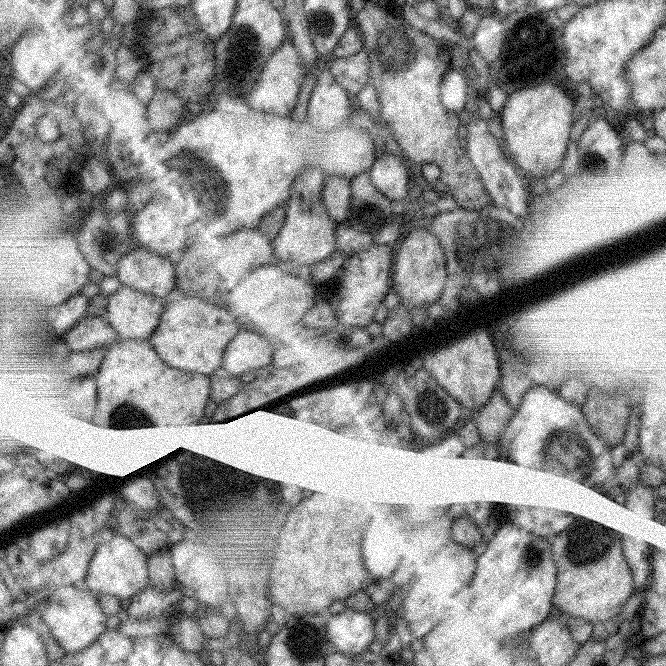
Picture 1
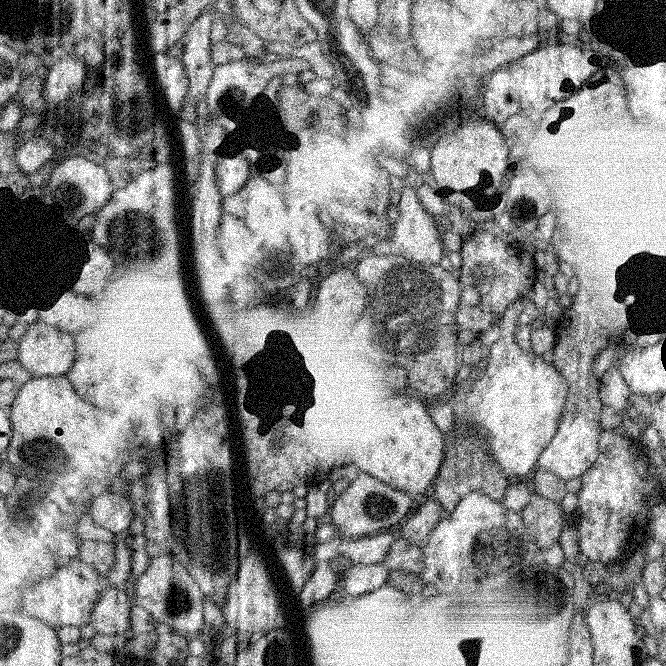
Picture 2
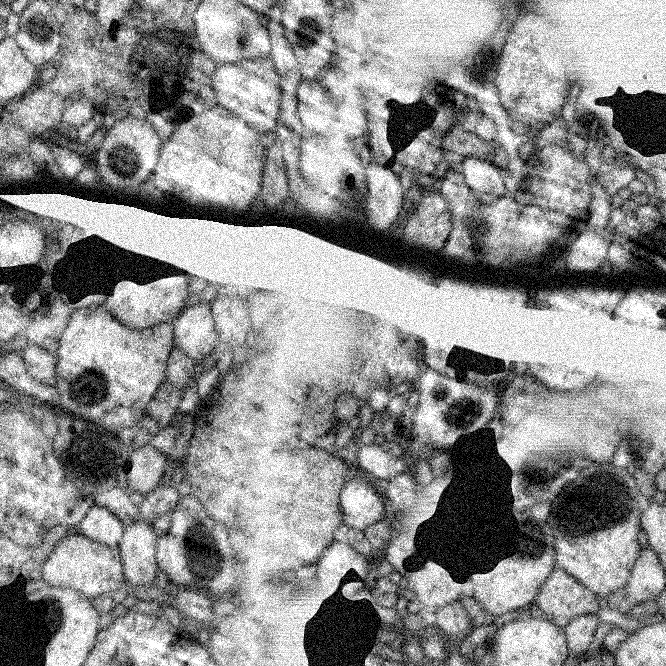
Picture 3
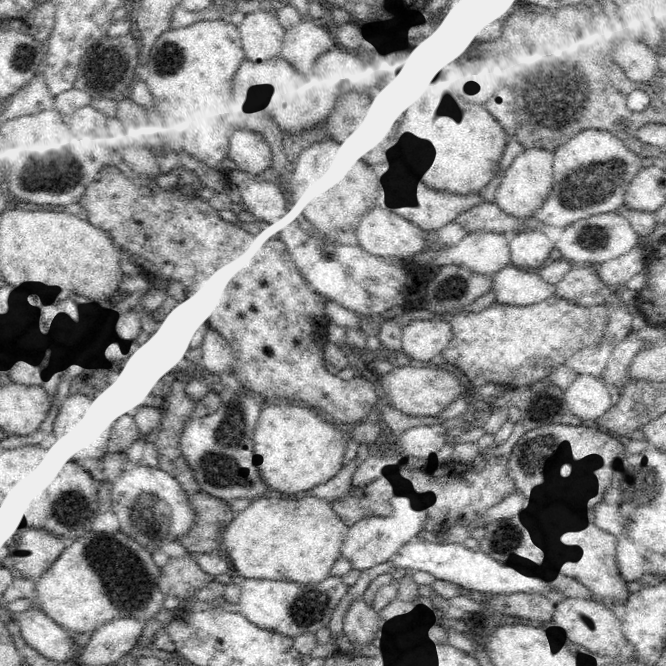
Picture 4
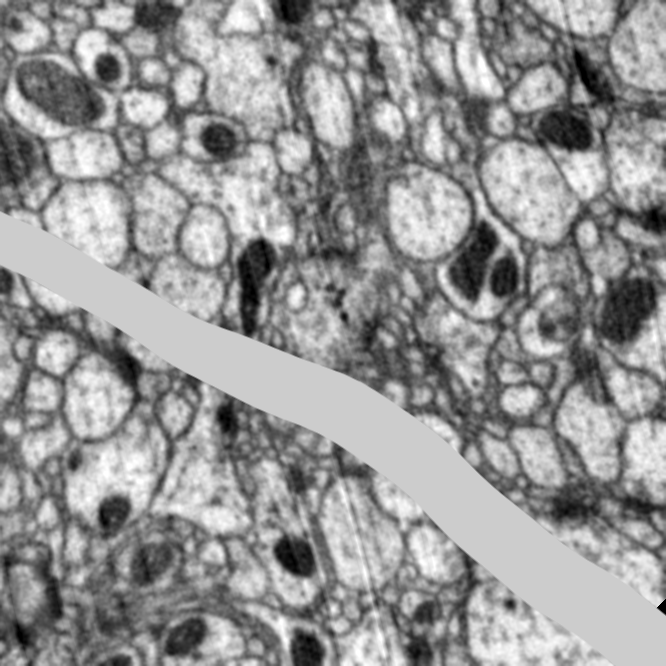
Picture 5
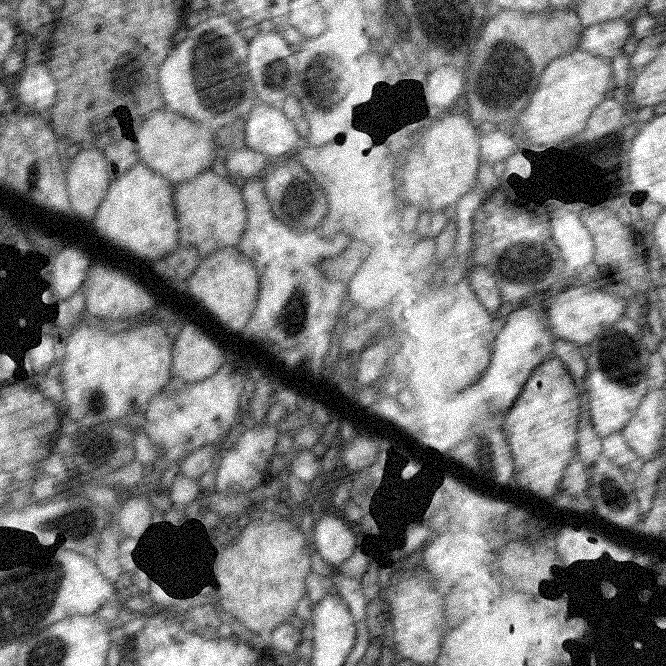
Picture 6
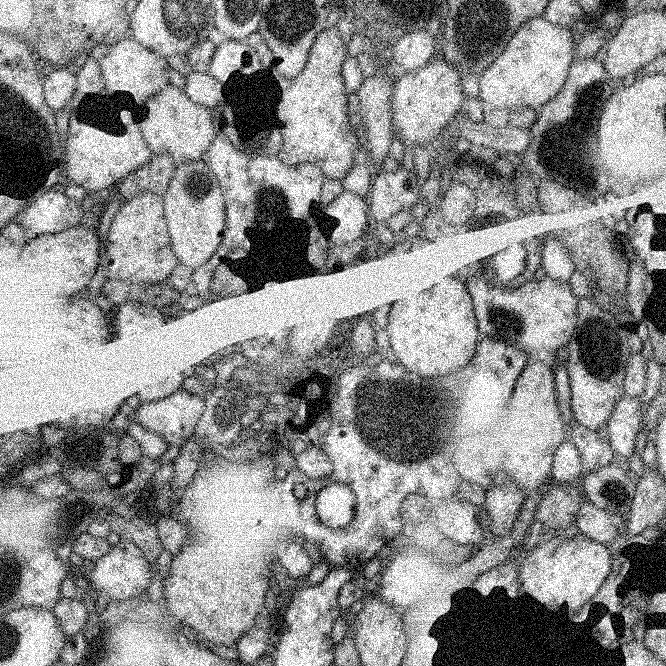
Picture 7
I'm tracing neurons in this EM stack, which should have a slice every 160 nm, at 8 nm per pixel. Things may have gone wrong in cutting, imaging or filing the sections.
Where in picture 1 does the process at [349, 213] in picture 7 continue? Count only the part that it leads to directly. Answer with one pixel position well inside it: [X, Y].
[388, 172]

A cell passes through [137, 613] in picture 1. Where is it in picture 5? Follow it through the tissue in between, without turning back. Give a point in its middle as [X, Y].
[250, 581]

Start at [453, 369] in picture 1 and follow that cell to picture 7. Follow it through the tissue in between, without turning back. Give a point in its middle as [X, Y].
[432, 324]

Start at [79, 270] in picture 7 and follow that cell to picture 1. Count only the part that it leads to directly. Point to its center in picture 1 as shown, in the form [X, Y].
[192, 340]

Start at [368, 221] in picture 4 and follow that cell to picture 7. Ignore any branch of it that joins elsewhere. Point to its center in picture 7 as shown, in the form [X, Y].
[196, 211]

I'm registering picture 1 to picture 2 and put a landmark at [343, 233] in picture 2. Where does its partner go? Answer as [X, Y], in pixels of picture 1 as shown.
[420, 183]

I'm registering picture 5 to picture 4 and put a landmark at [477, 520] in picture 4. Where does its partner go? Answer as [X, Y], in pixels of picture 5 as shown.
[415, 13]

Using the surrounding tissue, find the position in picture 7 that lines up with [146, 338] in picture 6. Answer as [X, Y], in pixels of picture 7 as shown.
[96, 311]

